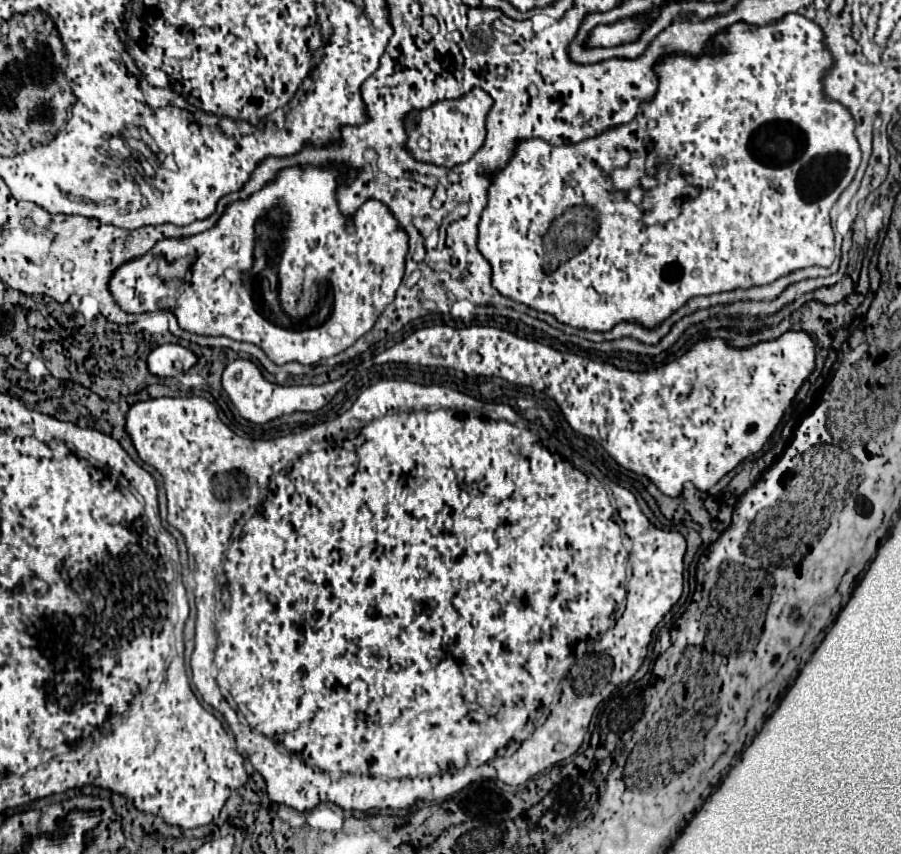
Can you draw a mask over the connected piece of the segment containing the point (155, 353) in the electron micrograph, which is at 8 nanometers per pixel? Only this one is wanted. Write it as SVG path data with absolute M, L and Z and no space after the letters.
M173 343L155 347L147 357L147 369L157 377L175 377L179 371L189 371L195 363L195 353Z

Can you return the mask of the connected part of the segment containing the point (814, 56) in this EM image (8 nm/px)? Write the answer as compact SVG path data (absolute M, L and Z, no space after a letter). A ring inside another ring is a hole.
M787 13L787 15L785 15L785 17L781 17L781 21L773 21L773 23L769 23L769 25L751 25L751 23L747 23L747 21L737 21L737 23L733 23L733 25L731 25L731 27L727 27L727 29L723 29L723 31L719 31L719 33L717 33L717 35L715 35L715 37L711 37L711 39L709 39L709 47L707 47L707 49L705 49L705 51L703 51L703 53L701 53L701 55L687 55L687 53L669 53L669 55L663 55L663 57L661 57L661 59L659 59L659 61L657 61L657 63L655 63L655 65L653 65L653 71L655 71L655 75L657 75L657 77L659 77L659 89L657 89L657 93L655 93L655 97L653 97L653 99L651 99L651 101L645 101L645 102L644 102L644 103L642 103L642 104L641 104L641 112L640 112L640 113L639 113L639 114L638 114L638 115L637 115L637 116L636 116L636 117L635 117L635 118L634 118L634 120L632 120L632 121L631 121L631 123L627 123L627 124L624 124L624 125L621 125L621 126L616 126L616 127L613 127L613 129L607 129L607 131L605 131L605 133L601 133L601 135L597 135L597 137L591 137L591 139L585 139L585 141L581 141L581 143L577 143L577 145L559 145L559 147L555 147L555 145L549 145L549 143L547 143L547 141L539 141L539 139L533 139L533 141L517 141L517 145L515 145L515 151L513 151L513 157L511 157L511 159L509 159L509 165L505 165L505 169L499 169L499 171L497 171L497 173L491 173L491 185L489 185L489 193L487 193L487 207L485 207L485 209L483 209L483 213L481 213L481 221L479 221L479 241L477 241L477 249L479 249L479 253L481 253L481 255L483 255L483 257L485 257L485 259L487 259L487 261L489 261L489 263L491 263L491 269L493 269L493 287L495 287L495 289L497 289L497 291L499 291L499 293L501 293L501 295L503 295L503 297L509 297L509 299L513 299L513 301L517 301L517 303L523 303L523 305L527 305L527 307L531 307L531 309L535 309L535 311L543 311L543 313L551 313L551 315L553 315L553 317L557 317L557 321L561 321L561 323L567 323L567 325L571 325L571 327L575 327L575 329L587 329L587 331L601 331L601 333L603 333L603 331L609 331L609 329L613 329L613 327L615 327L615 325L619 325L619 323L623 323L623 321L635 321L635 323L641 323L641 324L642 324L642 325L643 325L643 326L644 326L644 327L645 327L645 329L655 329L655 327L659 327L659 325L661 325L661 323L663 323L663 321L665 321L665 319L667 319L667 317L669 317L669 315L671 315L671 313L675 313L675 311L677 311L677 309L681 309L681 307L683 307L683 305L685 305L685 299L689 299L689 293L701 293L701 295L713 295L713 293L725 293L725 291L733 291L733 289L751 289L751 287L757 287L757 285L769 285L769 283L773 283L773 281L777 281L777 279L781 279L781 277L785 277L785 275L789 275L789 273L793 273L793 271L795 271L795 269L805 269L805 267L813 267L813 265L821 265L821 267L829 267L829 265L831 265L831 263L833 263L833 259L835 259L835 253L833 253L833 231L831 231L831 219L829 219L829 211L831 211L831 207L833 207L833 203L835 203L835 201L837 201L837 199L839 199L839 195L841 195L841 193L843 193L843 191L845 191L845 189L847 189L847 187L849 187L849 183L851 183L851 181L853 181L853 177L855 177L855 171L857 171L857 167L859 167L859 161L861 161L861 149L859 149L859 145L857 145L857 137L855 137L855 127L857 127L857 123L855 123L855 121L853 121L853 115L851 115L851 113L849 113L849 109L845 109L845 105L841 105L841 103L839 103L839 101L829 101L829 97L825 97L825 89L823 89L823 85L821 85L821 81L823 81L823 77L825 77L825 73L827 73L827 71L829 71L829 69L831 69L831 65L833 65L833 55L831 55L831 53L829 53L829 49L827 49L827 45L825 45L825 33L823 33L823 29L821 29L821 27L819 27L819 25L817 25L817 23L815 23L815 21L809 21L809 19L807 19L807 17L801 17L801 15L797 15L797 13ZM599 155L601 155L601 159L603 159L603 163L597 163L597 157L599 157ZM661 163L662 163L662 164L663 164L663 163L670 163L670 164L671 164L671 165L672 165L672 166L673 166L673 169L674 169L674 170L676 170L676 171L674 171L674 172L673 172L673 171L672 171L672 168L668 168L668 169L665 169L665 165L661 165L661 167L659 167L659 164L661 164ZM613 165L621 165L621 167L625 167L625 165L627 165L627 166L626 166L626 167L625 167L625 168L615 168L615 169L614 169L614 170L613 170L613 171L612 171L612 172L610 172L610 173L609 173L609 176L610 176L610 177L611 177L611 179L612 179L612 181L613 181L613 186L614 186L614 189L622 189L622 190L628 190L628 191L629 191L629 192L630 192L630 194L629 194L629 200L630 200L630 201L627 201L627 199L625 199L625 197L623 197L623 195L621 195L621 191L613 191L613 193L609 193L609 191L611 191L611 181L609 181L609 179L607 179L607 175L601 175L601 169L599 169L599 167L603 167L603 169L605 169L605 171L609 171L609 169L613 169ZM648 165L649 165L649 169L655 169L655 167L656 167L656 169L658 169L658 173L657 173L657 176L656 176L656 178L654 178L654 177L652 177L652 176L650 176L650 174L649 174L649 173L648 173L648 171L647 171L647 170L648 170ZM677 169L683 169L683 171L685 171L685 173L687 173L687 175L689 175L689 181L691 181L691 183L695 183L695 185L697 185L697 187L701 187L701 195L699 195L699 190L698 190L698 189L697 189L697 188L696 188L696 187L694 187L694 186L693 186L693 185L691 185L691 184L689 184L689 183L688 183L688 181L687 181L687 179L686 179L686 178L685 178L685 176L684 176L684 175L683 175L683 173L682 173L682 172L681 172L681 171L680 171L680 170L677 170ZM680 195L687 195L687 196L690 196L690 197L697 197L697 199L685 199L685 201L683 201L683 211L681 211L681 215L679 215L679 213L680 213L680 210L681 210L681 206L680 206L680 205L677 205L677 201L678 201L678 200L679 200L679 196L680 196Z

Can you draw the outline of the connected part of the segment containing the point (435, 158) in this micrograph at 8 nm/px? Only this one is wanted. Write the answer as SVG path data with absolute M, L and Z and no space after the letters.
M473 89L471 93L463 95L461 99L439 101L425 111L417 111L417 113L409 115L407 149L415 155L415 159L443 165L443 167L453 167L463 161L469 161L473 157L473 153L483 145L485 117L487 117L487 111L491 109L491 105L493 105L493 101L487 93L483 93L481 89Z

